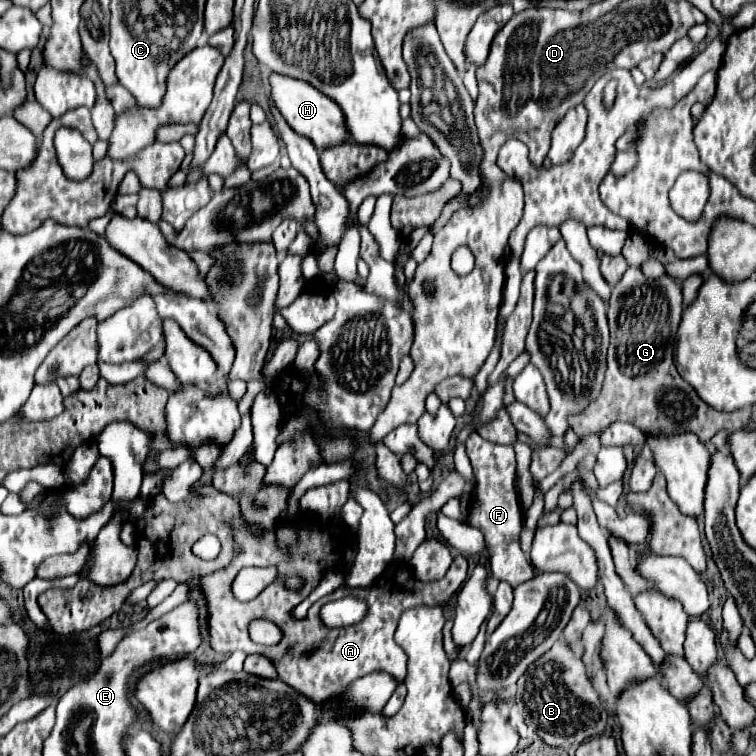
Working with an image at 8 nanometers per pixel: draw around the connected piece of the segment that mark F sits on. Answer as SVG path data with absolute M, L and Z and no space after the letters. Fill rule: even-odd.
M472 433L466 439L466 453L474 469L476 489L474 499L468 511L468 525L480 529L486 537L486 547L490 551L490 567L492 577L498 581L508 581L512 587L534 577L532 565L520 549L520 529L522 529L522 513L516 495L516 459L514 449L506 449L504 445L490 443L480 435Z

